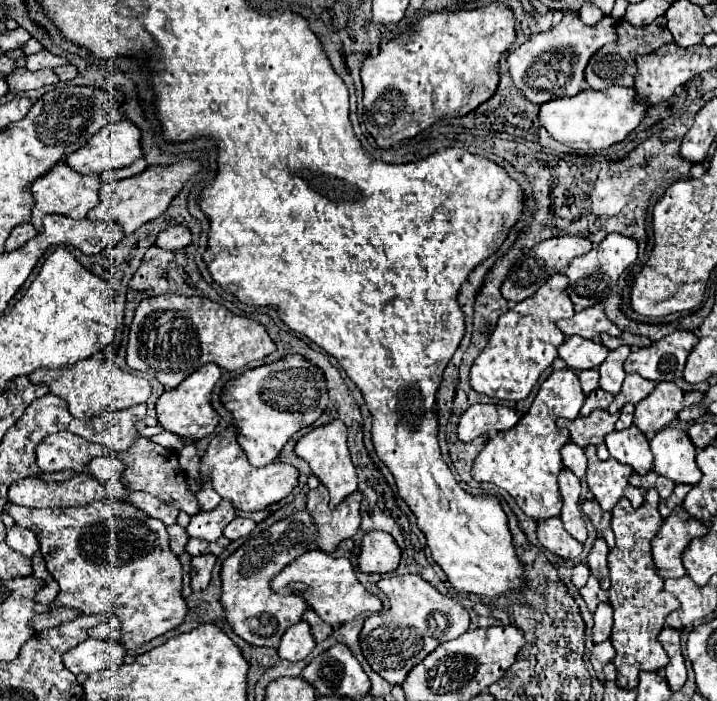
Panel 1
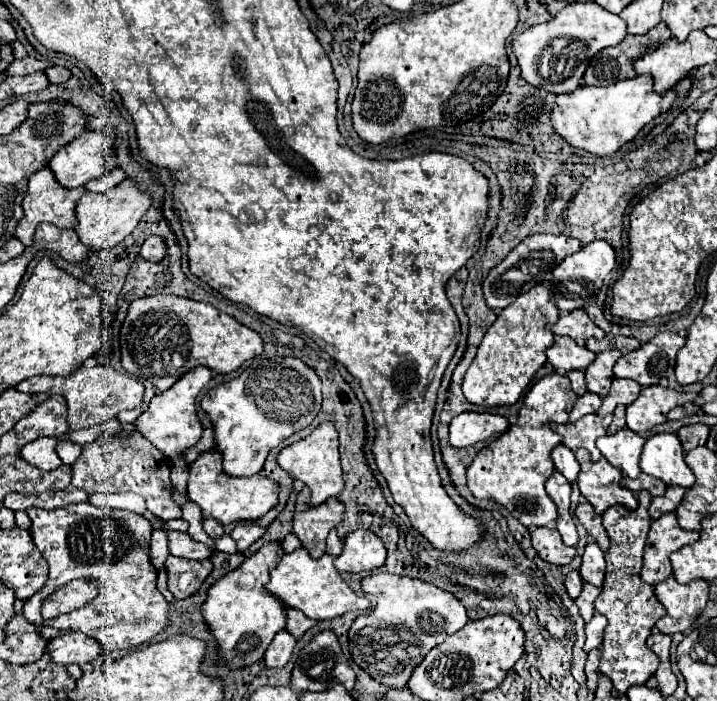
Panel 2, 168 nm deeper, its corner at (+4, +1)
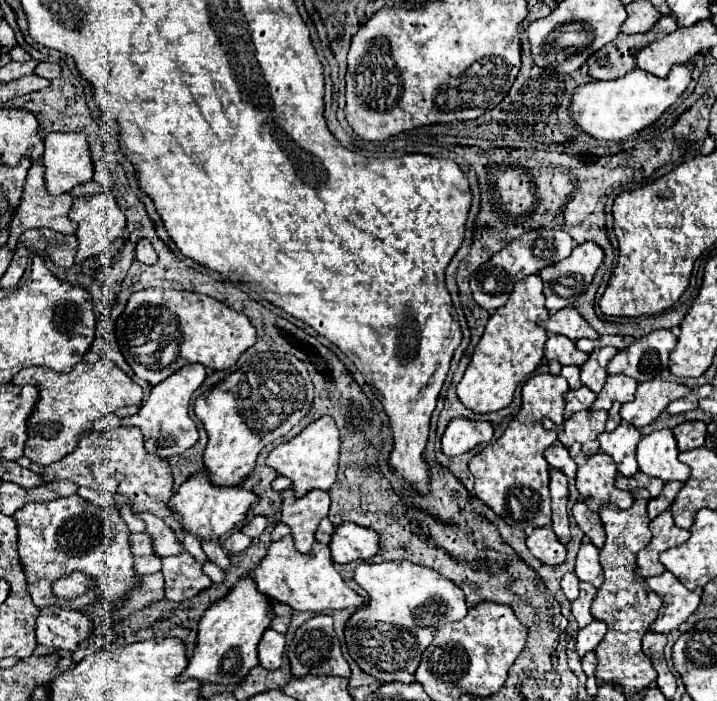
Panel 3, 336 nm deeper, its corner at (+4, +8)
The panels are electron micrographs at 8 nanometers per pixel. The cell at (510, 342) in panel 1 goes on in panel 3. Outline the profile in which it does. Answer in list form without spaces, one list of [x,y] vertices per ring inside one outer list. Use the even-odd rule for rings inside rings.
[[[539,275],[519,281],[503,307],[499,307],[487,321],[485,333],[473,351],[467,371],[457,385],[459,401],[473,413],[491,413],[507,407],[513,401],[517,385],[533,375],[543,359],[543,345],[547,331],[537,321],[547,321],[543,281]]]

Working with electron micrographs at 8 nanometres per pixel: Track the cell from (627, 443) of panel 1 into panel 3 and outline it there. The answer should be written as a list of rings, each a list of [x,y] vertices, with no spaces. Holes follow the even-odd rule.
[[[619,423],[619,427],[611,433],[601,433],[599,443],[601,451],[613,457],[617,471],[625,477],[633,477],[637,473],[637,461],[635,461],[635,449],[641,439],[641,431],[629,423]]]

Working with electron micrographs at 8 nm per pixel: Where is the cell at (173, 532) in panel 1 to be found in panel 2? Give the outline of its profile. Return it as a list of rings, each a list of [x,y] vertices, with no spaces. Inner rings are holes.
[[[163,528],[159,530],[153,530],[153,536],[151,536],[151,548],[149,548],[149,556],[151,556],[151,562],[157,570],[163,568],[167,556],[169,556],[169,550],[167,550],[167,532]]]

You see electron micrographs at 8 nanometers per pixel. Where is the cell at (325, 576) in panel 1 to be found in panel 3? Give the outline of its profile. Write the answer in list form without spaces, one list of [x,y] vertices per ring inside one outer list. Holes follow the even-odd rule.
[[[291,537],[273,541],[267,549],[267,555],[253,569],[251,577],[257,583],[259,593],[263,593],[273,601],[285,603],[295,611],[323,613],[327,609],[345,609],[363,605],[363,597],[357,595],[353,589],[349,589],[347,583],[341,579],[341,575],[335,571],[333,561],[329,557],[329,547],[323,543],[317,543],[311,549],[311,553],[303,555],[293,547]]]

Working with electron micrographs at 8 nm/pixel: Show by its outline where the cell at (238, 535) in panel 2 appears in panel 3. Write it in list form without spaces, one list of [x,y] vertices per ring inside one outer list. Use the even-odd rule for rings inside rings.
[[[257,515],[257,517],[253,517],[249,523],[245,523],[243,527],[241,527],[241,531],[245,533],[245,535],[249,535],[249,537],[259,537],[261,533],[263,533],[263,529],[267,527],[267,519],[265,517],[261,517],[261,515]]]

